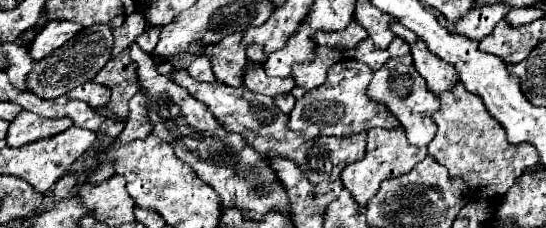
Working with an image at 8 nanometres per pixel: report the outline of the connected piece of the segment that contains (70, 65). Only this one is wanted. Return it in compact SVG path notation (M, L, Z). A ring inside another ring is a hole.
M94 24L88 28L82 28L72 40L68 40L64 46L54 50L50 56L46 56L40 62L34 62L34 68L28 74L28 88L38 98L58 98L70 92L72 88L90 82L112 58L112 32L104 24Z

